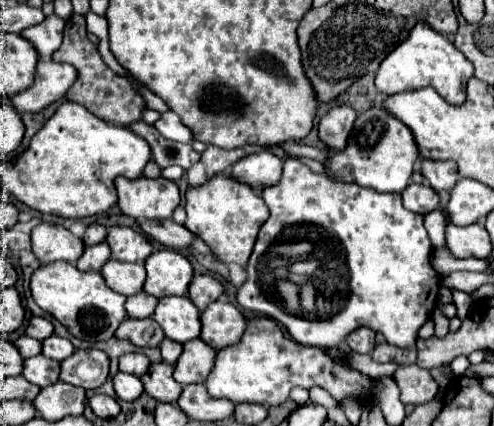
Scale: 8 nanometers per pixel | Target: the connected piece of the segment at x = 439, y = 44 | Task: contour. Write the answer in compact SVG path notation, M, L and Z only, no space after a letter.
M416 24L410 36L394 50L386 60L382 60L376 72L376 88L384 94L400 94L408 90L420 90L424 86L432 86L446 102L462 104L466 98L466 80L472 76L474 68L466 60L466 56L454 48L454 44L432 30L428 24Z

